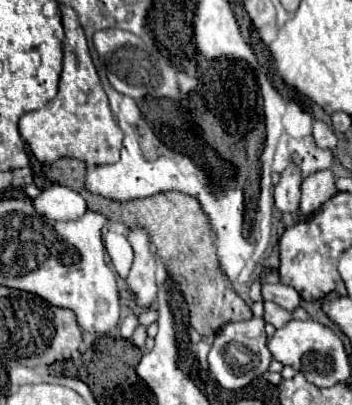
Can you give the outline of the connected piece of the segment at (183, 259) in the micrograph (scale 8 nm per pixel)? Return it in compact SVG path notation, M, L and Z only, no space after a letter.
M73 158L59 160L53 166L43 166L43 172L47 174L49 180L79 192L85 198L87 208L105 214L107 220L119 220L125 226L143 226L149 230L151 244L155 246L167 272L173 276L173 280L177 282L177 286L181 288L187 300L191 326L201 336L215 336L215 332L223 328L223 324L249 320L253 316L251 308L231 288L229 278L217 260L217 246L215 246L215 234L211 222L207 220L207 216L203 216L203 208L199 200L195 200L195 196L173 190L173 192L159 192L143 200L125 200L125 202L103 200L103 196L95 196L87 192L85 188L87 164Z

